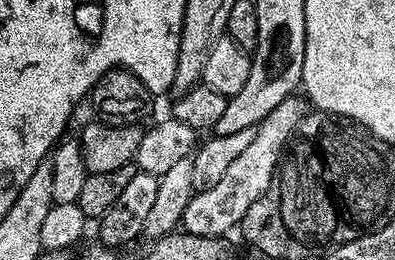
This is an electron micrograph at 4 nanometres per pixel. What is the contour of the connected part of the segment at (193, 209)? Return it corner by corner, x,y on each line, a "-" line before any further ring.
292,95
278,103
268,117
256,125
249,147
245,147
245,151
241,151
241,155
233,159
233,164
225,170
225,175
221,175
221,179
217,179
213,187
192,192
183,211
182,232
198,237
222,238
227,235
223,233
229,232
234,225
236,228
242,222
245,211
249,211
249,207
253,207
253,203
257,203
257,199
265,195
275,174
275,168
279,165
279,159
295,133
297,123
301,123
301,119
308,112
304,98
299,95

